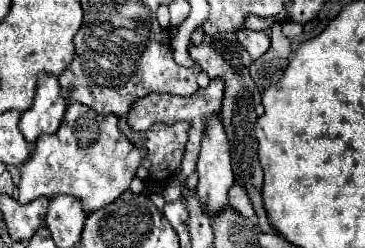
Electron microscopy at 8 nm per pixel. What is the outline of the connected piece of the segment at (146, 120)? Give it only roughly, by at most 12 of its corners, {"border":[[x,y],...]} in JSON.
{"border":[[212,78],[192,96],[148,94],[128,112],[144,132],[156,122],[190,120],[178,180],[196,170],[210,114],[220,112],[224,82]]}

